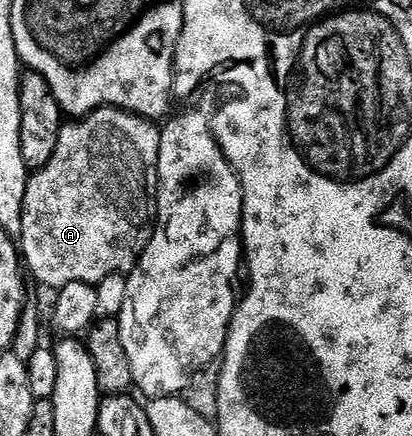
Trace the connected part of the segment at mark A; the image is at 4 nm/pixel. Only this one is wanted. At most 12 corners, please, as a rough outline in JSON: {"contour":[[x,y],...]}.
{"contour":[[103,106],[30,173],[35,281],[136,266],[155,225],[160,129]]}

